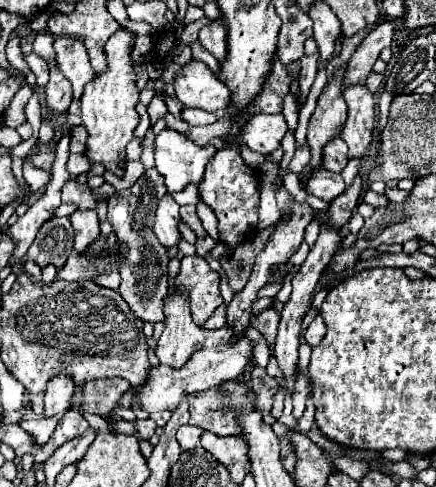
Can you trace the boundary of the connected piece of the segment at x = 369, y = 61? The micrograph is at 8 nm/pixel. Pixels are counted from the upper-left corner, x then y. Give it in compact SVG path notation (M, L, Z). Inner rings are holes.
M384 21L362 41L362 45L356 49L356 53L348 61L348 71L346 71L346 79L344 79L346 87L366 81L380 51L384 47L390 47L392 37L394 37L394 29L396 29L394 21Z

